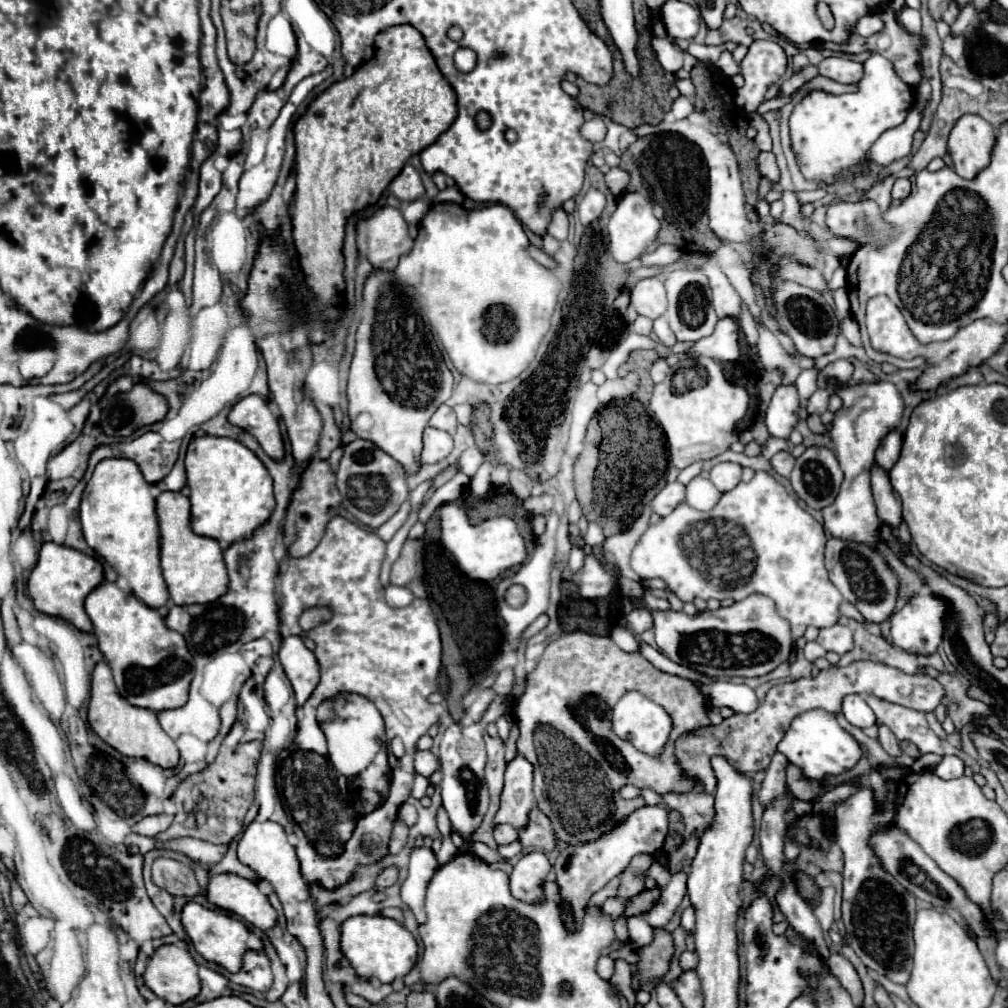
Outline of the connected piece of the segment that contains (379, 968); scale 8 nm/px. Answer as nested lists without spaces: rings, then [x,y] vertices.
[[[356,915],[346,919],[340,929],[342,953],[362,979],[376,977],[382,983],[392,983],[396,977],[404,977],[416,963],[418,943],[414,935],[396,919],[390,919],[386,915]]]

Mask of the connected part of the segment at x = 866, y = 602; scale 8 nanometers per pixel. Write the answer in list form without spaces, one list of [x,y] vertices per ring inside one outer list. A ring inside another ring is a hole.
[[[828,535],[826,569],[834,587],[842,593],[846,601],[850,601],[864,615],[868,623],[884,623],[886,619],[892,617],[898,599],[900,581],[894,569],[888,565],[888,561],[880,555],[876,547]]]

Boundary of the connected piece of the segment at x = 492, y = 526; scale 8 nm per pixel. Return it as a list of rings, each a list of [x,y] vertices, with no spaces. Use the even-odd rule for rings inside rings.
[[[444,503],[440,507],[441,543],[448,549],[458,568],[478,581],[494,581],[504,569],[518,565],[526,557],[524,539],[520,537],[516,523],[508,517],[494,517],[480,525],[470,525],[466,511],[458,503]]]

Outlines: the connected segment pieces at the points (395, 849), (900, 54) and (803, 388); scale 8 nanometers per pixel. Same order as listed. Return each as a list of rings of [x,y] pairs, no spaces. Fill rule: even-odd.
[[[398,817],[394,821],[394,829],[392,829],[392,837],[390,837],[390,855],[398,855],[404,845],[406,845],[406,839],[408,839],[408,825]]]
[[[882,7],[880,17],[886,21],[884,31],[880,31],[880,33],[876,33],[876,35],[872,35],[872,37],[852,35],[852,37],[850,37],[850,43],[844,43],[844,45],[826,43],[826,47],[828,47],[828,49],[832,49],[832,51],[840,51],[840,53],[862,53],[862,51],[880,53],[882,57],[886,57],[886,59],[894,65],[894,69],[896,69],[898,77],[900,77],[906,85],[910,85],[910,87],[912,87],[912,85],[918,85],[918,83],[920,83],[920,79],[922,79],[922,59],[920,59],[922,41],[920,41],[920,37],[918,37],[918,35],[916,35],[916,37],[912,37],[912,35],[908,35],[902,27],[898,27],[898,25],[896,25],[896,21],[894,21],[894,11],[892,11],[890,7]]]
[[[816,367],[810,371],[802,371],[798,377],[798,389],[800,389],[800,419],[806,419],[806,401],[816,391]]]

